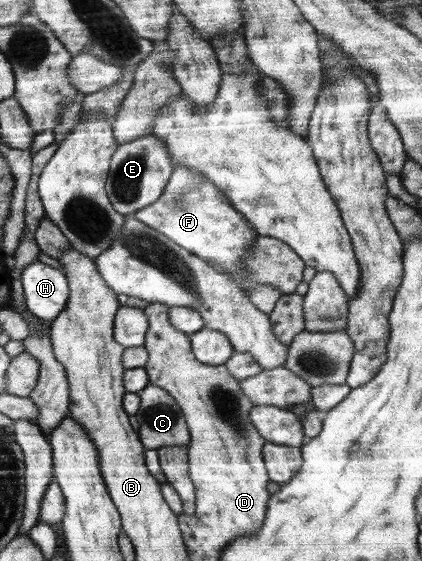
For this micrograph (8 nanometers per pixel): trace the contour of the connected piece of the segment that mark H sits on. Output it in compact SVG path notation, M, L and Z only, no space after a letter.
M37 260L22 271L21 285L27 310L46 321L53 321L66 306L68 280L60 269Z

